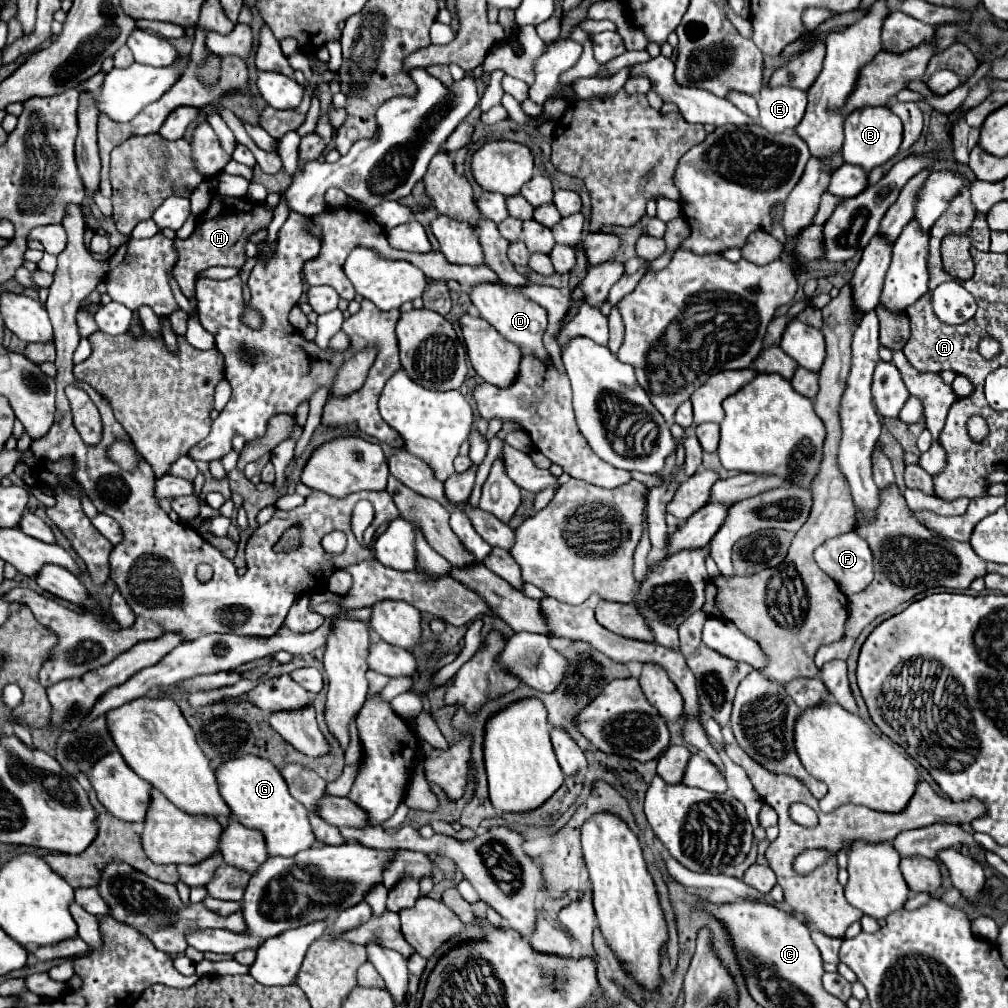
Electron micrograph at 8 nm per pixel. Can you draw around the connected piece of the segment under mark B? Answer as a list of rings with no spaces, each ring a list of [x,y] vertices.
[[[869,106],[855,110],[845,118],[845,142],[841,154],[847,164],[861,166],[865,172],[869,172],[889,162],[899,152],[901,140],[903,140],[901,120],[887,106]]]

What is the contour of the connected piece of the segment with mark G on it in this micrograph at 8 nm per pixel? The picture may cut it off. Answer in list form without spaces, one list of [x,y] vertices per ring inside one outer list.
[[[243,754],[219,764],[215,776],[219,782],[219,792],[229,804],[235,820],[265,834],[269,856],[293,856],[313,846],[315,834],[309,822],[307,808],[289,794],[285,778],[271,760],[259,758],[255,754]]]

